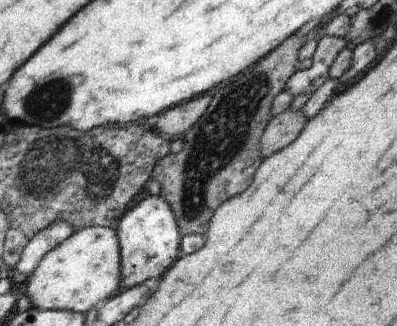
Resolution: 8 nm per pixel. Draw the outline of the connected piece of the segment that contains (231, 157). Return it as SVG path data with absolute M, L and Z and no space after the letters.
M298 30L258 63L237 75L239 80L219 90L202 120L183 135L182 150L163 158L154 167L152 179L162 187L160 196L174 210L183 236L207 236L215 212L229 198L243 194L251 186L253 174L265 160L262 137L272 120L274 100L287 89L290 79L298 72L297 55L307 40L303 30Z

